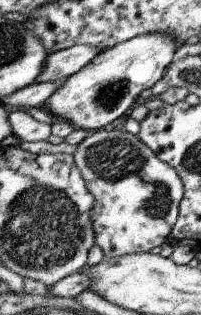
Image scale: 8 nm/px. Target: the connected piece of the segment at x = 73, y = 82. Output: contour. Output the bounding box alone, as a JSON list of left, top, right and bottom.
[39,33,178,133]

